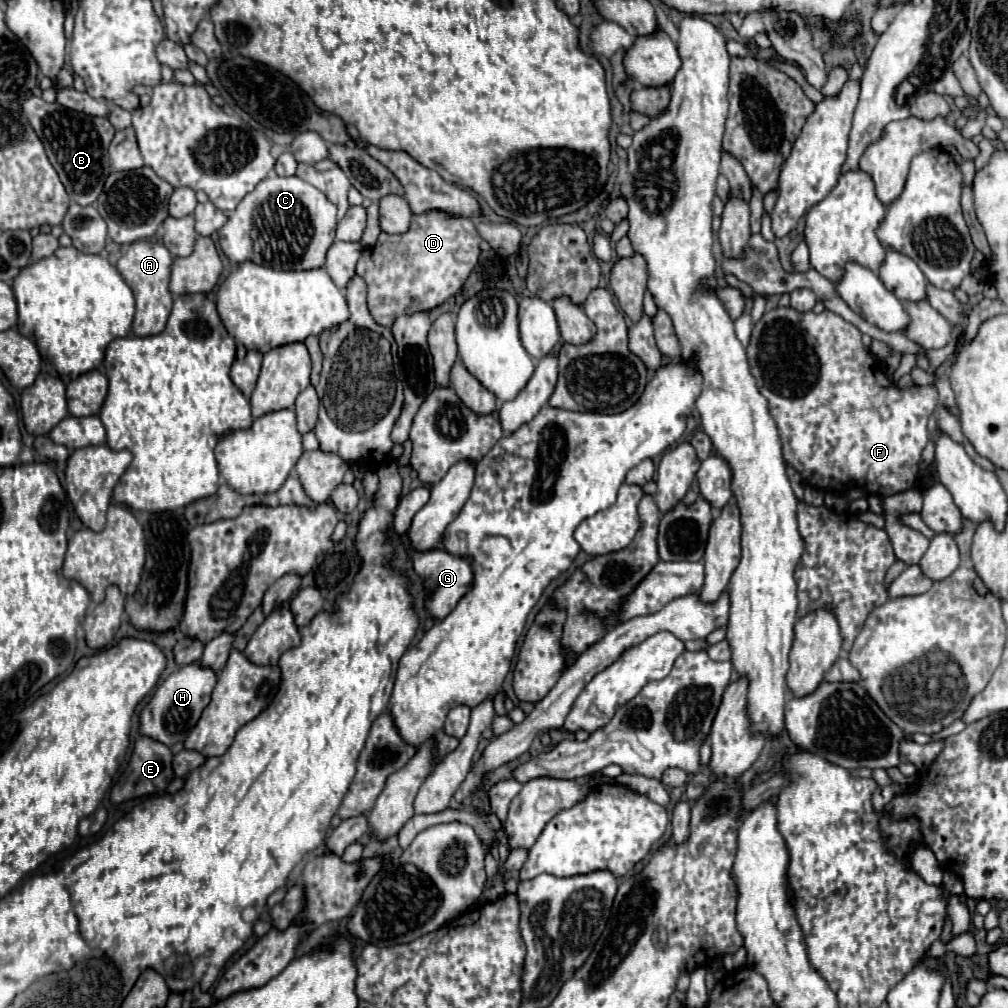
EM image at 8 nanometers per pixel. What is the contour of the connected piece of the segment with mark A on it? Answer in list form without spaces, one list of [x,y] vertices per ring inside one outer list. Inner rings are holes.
[[[154,241],[132,243],[128,247],[126,255],[118,261],[116,267],[136,297],[136,315],[134,315],[134,323],[132,323],[134,335],[158,335],[164,331],[168,315],[172,311],[172,295],[168,291],[172,261],[174,259],[172,259],[170,251],[162,243],[154,243]]]

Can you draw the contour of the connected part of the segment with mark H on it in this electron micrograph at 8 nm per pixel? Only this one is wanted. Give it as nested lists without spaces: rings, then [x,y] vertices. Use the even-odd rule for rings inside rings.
[[[198,663],[176,669],[152,695],[152,699],[140,711],[140,733],[164,743],[168,747],[184,741],[198,723],[204,707],[210,703],[210,693],[216,683],[216,673],[202,669]]]

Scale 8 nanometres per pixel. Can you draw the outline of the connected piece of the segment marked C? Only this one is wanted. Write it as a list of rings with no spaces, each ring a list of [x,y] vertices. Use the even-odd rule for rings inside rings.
[[[268,175],[242,199],[228,223],[220,231],[224,255],[240,265],[252,261],[276,271],[306,271],[326,263],[326,253],[334,243],[336,207],[314,185],[300,177]]]

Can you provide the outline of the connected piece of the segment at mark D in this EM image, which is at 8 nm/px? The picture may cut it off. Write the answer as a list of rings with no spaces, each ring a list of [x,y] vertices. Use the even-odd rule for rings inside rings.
[[[440,211],[412,215],[412,225],[402,235],[380,233],[376,245],[362,251],[356,269],[368,287],[368,309],[374,321],[392,327],[396,317],[432,311],[456,295],[478,263],[480,241],[472,219],[450,217]]]

